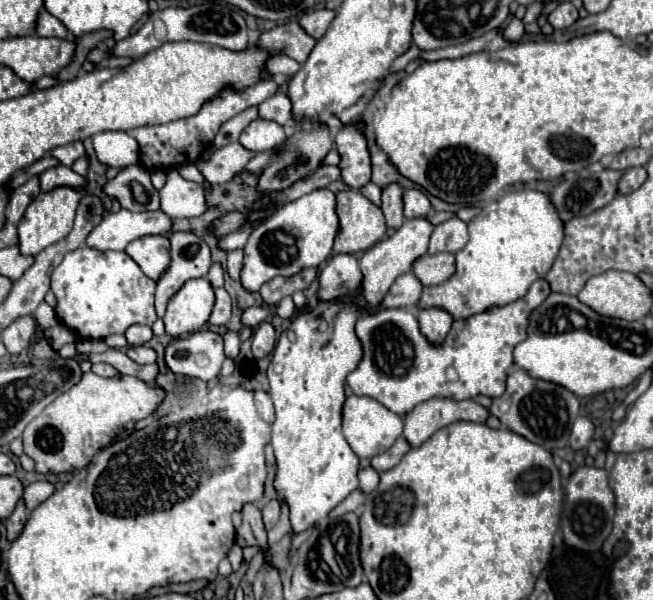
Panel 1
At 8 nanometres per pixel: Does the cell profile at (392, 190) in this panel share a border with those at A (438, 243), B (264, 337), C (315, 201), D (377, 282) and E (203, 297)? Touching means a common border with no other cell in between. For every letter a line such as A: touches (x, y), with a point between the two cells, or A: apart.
A: apart
B: apart
C: apart
D: touches (399, 227)
E: apart

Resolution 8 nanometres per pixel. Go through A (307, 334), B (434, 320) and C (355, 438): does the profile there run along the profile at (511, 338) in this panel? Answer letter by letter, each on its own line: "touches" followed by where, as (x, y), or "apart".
A: touches (359, 359)
B: touches (425, 336)
C: touches (375, 400)

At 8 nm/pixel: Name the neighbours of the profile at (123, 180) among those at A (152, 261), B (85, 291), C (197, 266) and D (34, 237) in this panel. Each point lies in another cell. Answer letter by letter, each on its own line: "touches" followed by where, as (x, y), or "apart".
A: apart
B: apart
C: apart
D: apart

